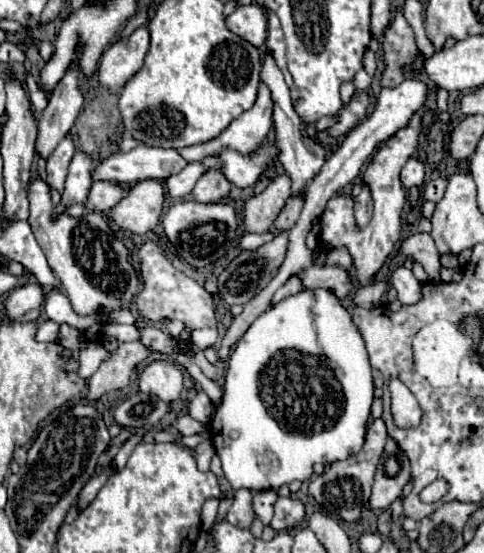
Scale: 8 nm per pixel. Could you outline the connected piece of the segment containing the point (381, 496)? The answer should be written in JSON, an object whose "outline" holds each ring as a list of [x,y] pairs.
{"outline":[[[389,439],[375,473],[375,485],[369,499],[369,507],[389,509],[389,505],[401,497],[403,487],[409,481],[409,469],[411,467],[407,463],[407,455],[403,455],[403,451],[399,451],[399,445]]]}

